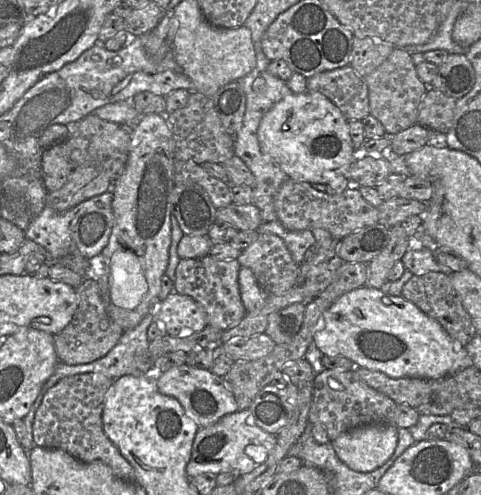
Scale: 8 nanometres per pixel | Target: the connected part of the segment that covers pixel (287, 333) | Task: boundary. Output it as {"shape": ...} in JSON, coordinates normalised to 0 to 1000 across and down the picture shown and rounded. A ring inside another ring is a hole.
{"shape":[[[613,612],[559,638],[551,673],[572,695],[599,695],[611,685],[630,655],[634,618]]]}

